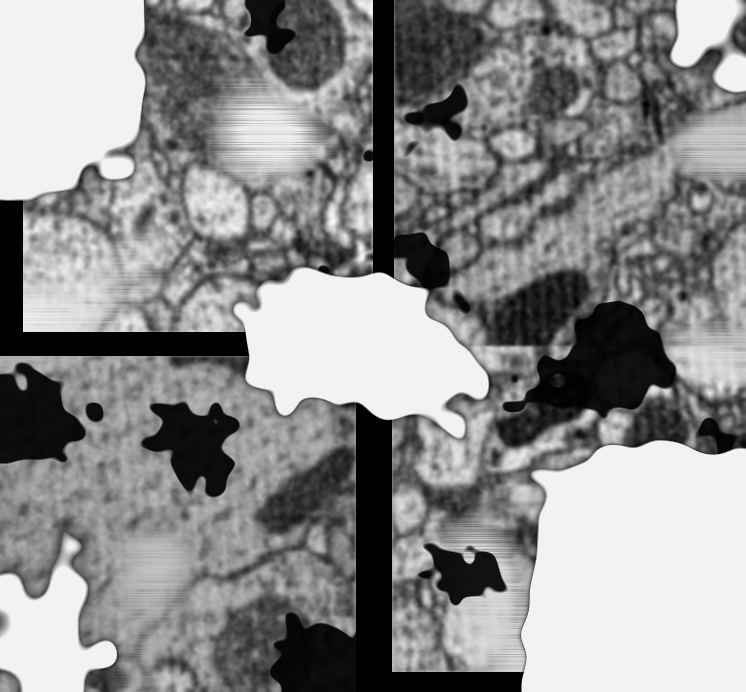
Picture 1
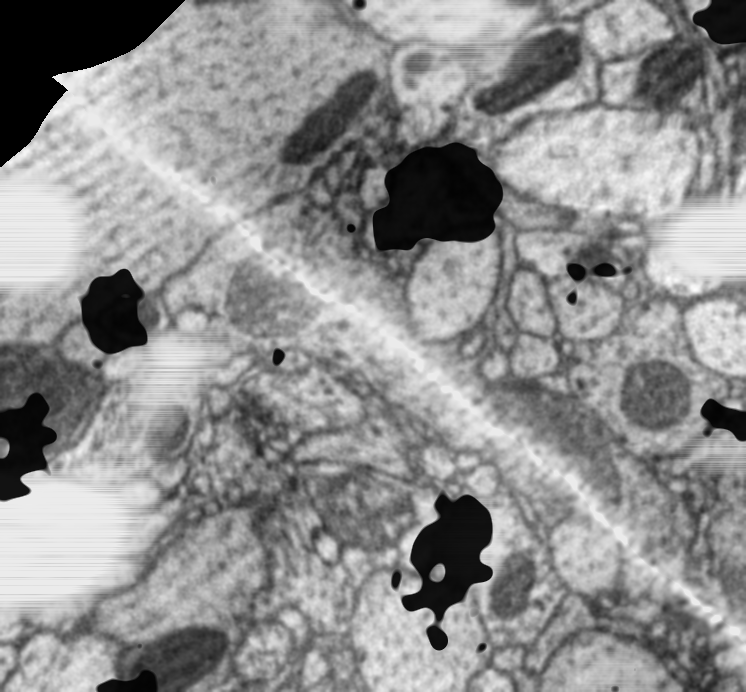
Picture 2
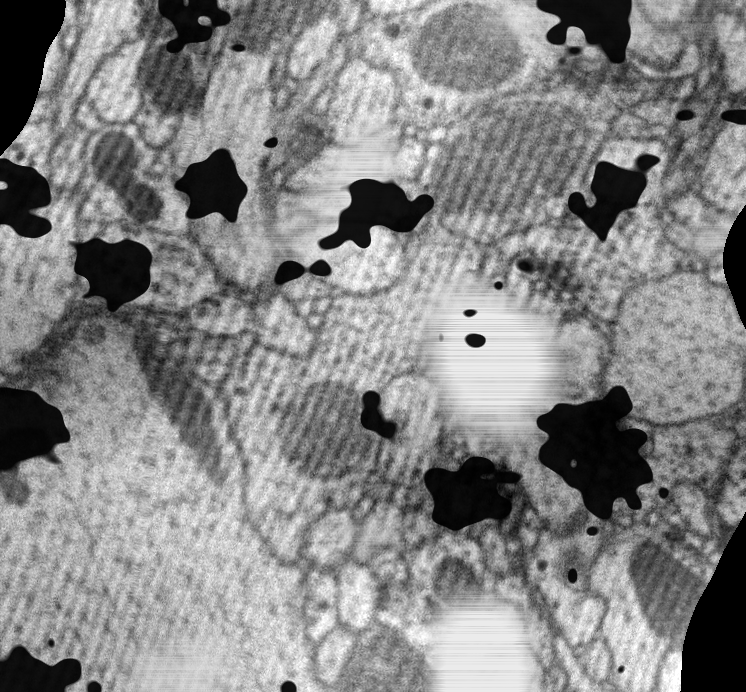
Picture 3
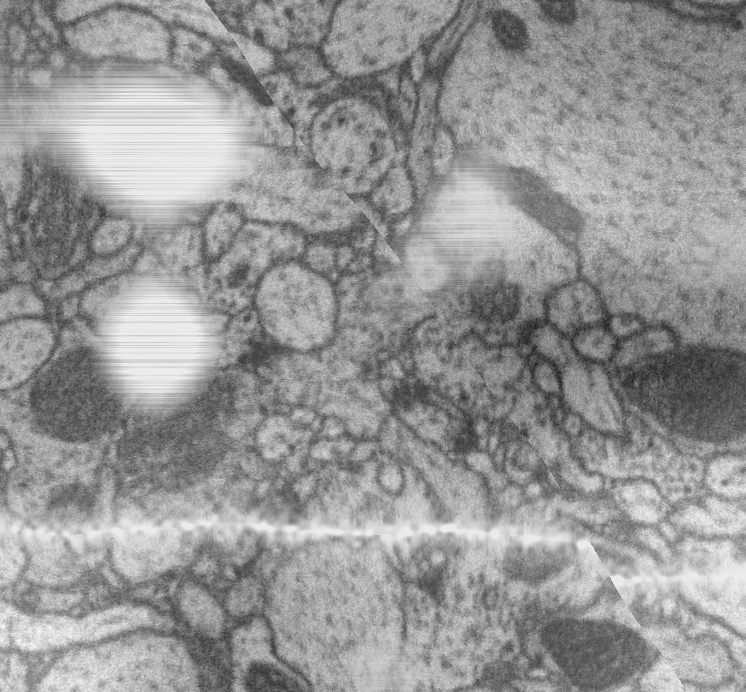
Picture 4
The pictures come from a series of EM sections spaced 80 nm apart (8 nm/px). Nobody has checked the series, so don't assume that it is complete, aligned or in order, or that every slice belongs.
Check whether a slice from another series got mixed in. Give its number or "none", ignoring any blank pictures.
none

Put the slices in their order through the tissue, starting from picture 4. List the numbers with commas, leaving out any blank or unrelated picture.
4, 3, 1, 2

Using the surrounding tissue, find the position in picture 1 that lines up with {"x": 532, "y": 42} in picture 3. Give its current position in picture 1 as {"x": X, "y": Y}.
{"x": 321, "y": 104}

